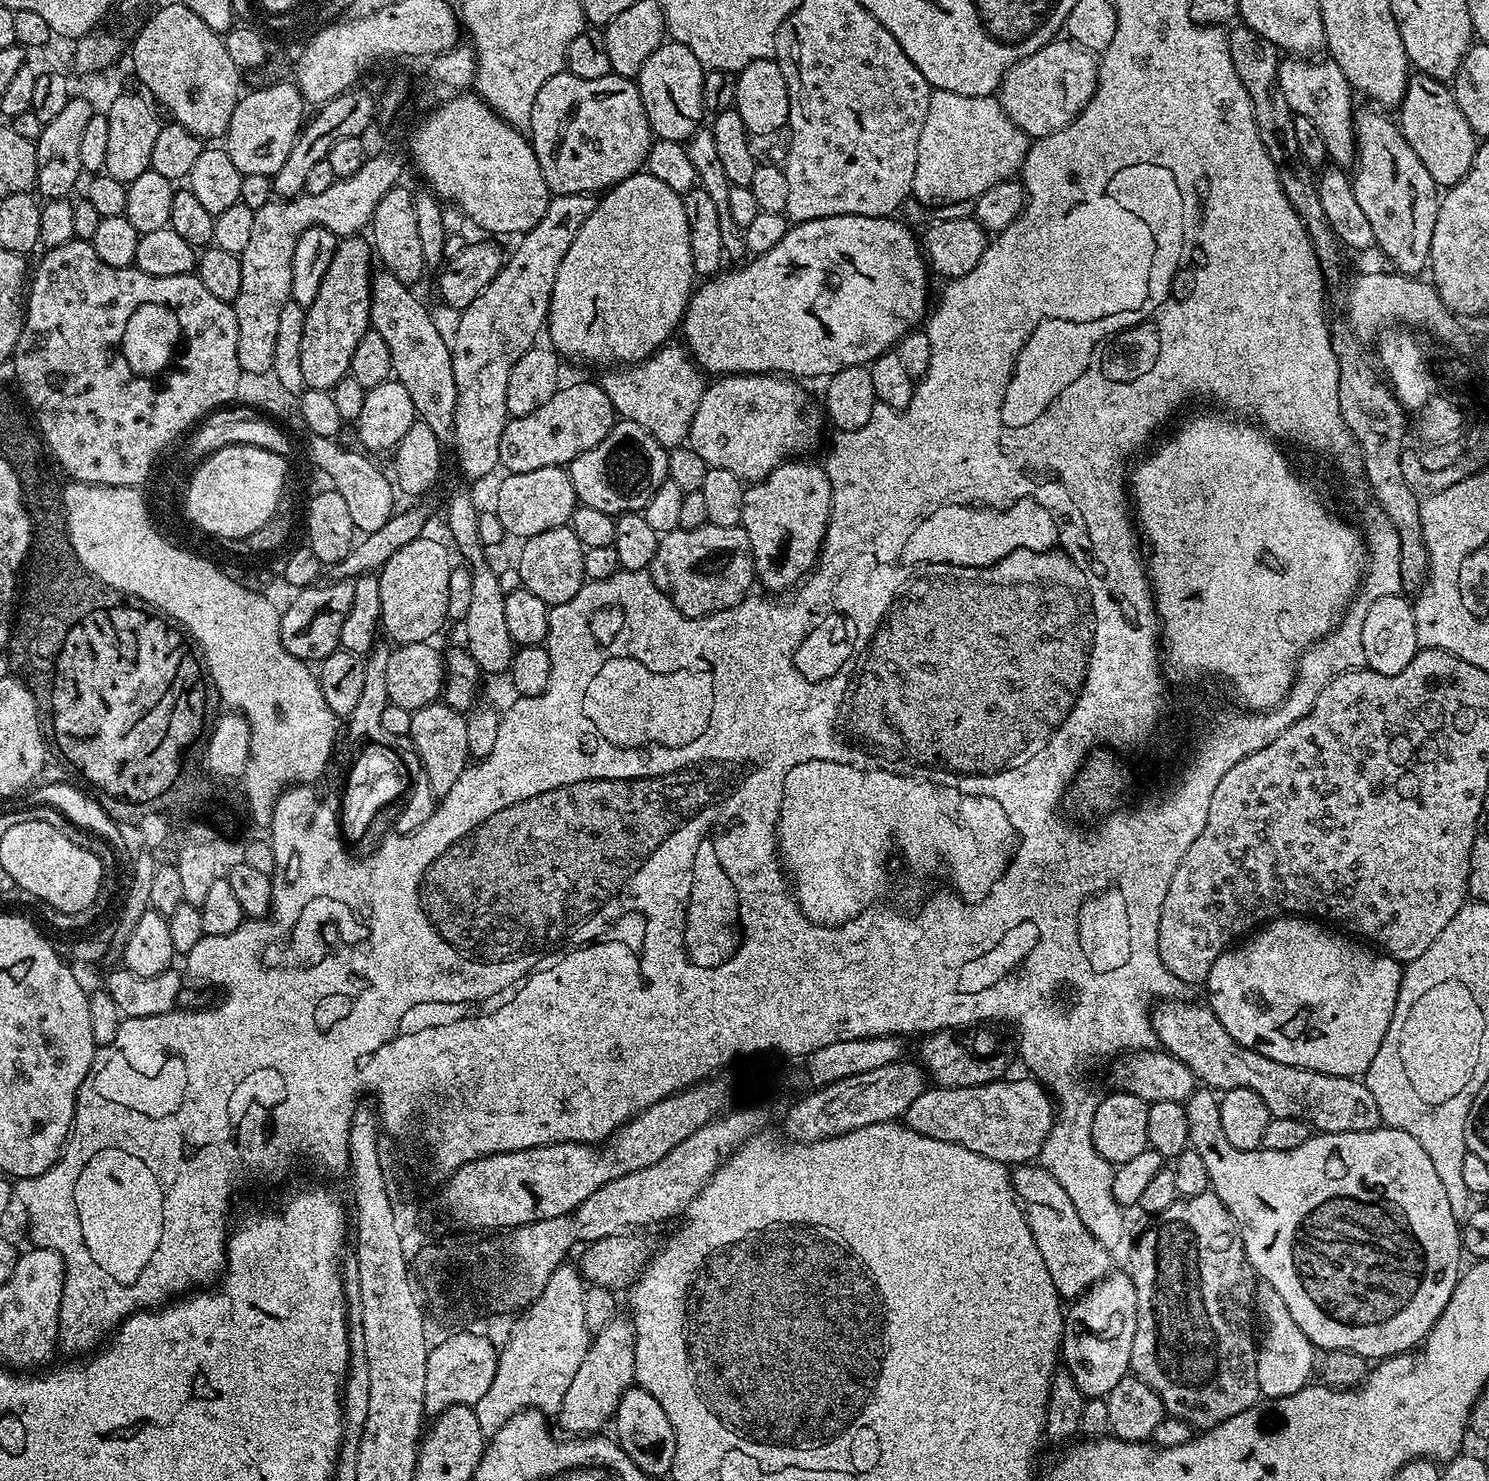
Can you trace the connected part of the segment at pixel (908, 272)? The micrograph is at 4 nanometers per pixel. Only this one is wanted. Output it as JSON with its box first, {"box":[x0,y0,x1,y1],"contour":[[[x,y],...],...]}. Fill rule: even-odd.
{"box":[682,216,930,378],"contour":[[[827,216],[826,218],[818,218],[817,220],[807,220],[801,224],[793,223],[788,229],[786,238],[782,238],[782,242],[778,242],[778,246],[774,246],[774,250],[768,250],[766,254],[761,256],[752,256],[743,266],[732,266],[727,270],[721,271],[715,278],[708,278],[703,281],[704,284],[693,291],[691,298],[688,300],[688,308],[684,311],[684,318],[682,321],[682,333],[684,332],[683,343],[686,345],[691,357],[700,365],[701,369],[705,373],[711,374],[743,374],[746,372],[766,372],[769,374],[783,374],[789,378],[804,378],[800,376],[821,376],[821,378],[827,378],[832,376],[836,372],[846,370],[850,366],[868,366],[871,365],[872,361],[877,360],[883,352],[893,351],[895,345],[900,343],[904,335],[908,332],[913,331],[917,327],[916,324],[925,319],[926,313],[930,308],[930,300],[928,304],[928,276],[930,277],[930,269],[926,263],[926,257],[922,251],[921,241],[918,236],[915,236],[902,221],[896,220],[900,218],[893,218],[892,216]]]}

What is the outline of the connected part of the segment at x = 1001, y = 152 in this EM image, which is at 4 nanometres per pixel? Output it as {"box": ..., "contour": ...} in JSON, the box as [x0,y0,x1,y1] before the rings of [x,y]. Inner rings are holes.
{"box":[912,91,1030,208],"contour":[[[933,91],[930,98],[930,110],[926,110],[926,122],[922,125],[922,138],[918,138],[918,166],[914,166],[914,186],[912,196],[920,204],[928,208],[944,208],[947,204],[964,204],[975,201],[990,186],[1001,184],[1004,180],[1011,180],[1024,167],[1024,159],[1030,147],[1030,137],[1014,123],[1000,107],[1000,101],[995,95],[990,96],[967,96],[966,94],[954,94],[953,92]]]}

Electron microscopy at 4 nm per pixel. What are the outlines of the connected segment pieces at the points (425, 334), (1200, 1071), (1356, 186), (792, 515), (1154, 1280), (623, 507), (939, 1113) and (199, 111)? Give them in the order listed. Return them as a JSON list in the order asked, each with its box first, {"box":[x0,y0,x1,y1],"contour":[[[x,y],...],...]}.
[{"box":[370,270,456,442],"contour":[[[380,270],[372,278],[372,305],[370,306],[371,331],[382,334],[386,346],[390,346],[392,371],[395,379],[410,390],[410,402],[414,402],[419,423],[430,426],[441,442],[452,440],[456,387],[452,350],[446,336],[440,333],[428,308],[394,274]]]},{"box":[1150,998,1381,1133],"contour":[[[1184,998],[1161,1000],[1151,1009],[1150,1015],[1159,1047],[1185,1064],[1201,1085],[1212,1090],[1220,1088],[1221,1093],[1232,1088],[1254,1090],[1254,1094],[1266,1102],[1266,1108],[1273,1117],[1298,1118],[1317,1133],[1369,1132],[1381,1127],[1374,1094],[1370,1094],[1363,1079],[1274,1062],[1274,1058],[1266,1058],[1266,1054],[1258,1054],[1254,1048],[1244,1048],[1230,1038],[1211,1007],[1203,1003],[1187,1004],[1186,1001]]]},{"box":[1351,110,1440,278],"contour":[[[1372,110],[1376,112],[1360,112],[1355,113],[1356,118],[1356,163],[1354,171],[1351,173],[1351,181],[1354,190],[1354,195],[1358,198],[1358,203],[1362,206],[1363,213],[1366,214],[1367,221],[1370,222],[1371,229],[1374,230],[1374,238],[1376,239],[1375,247],[1384,251],[1384,256],[1389,260],[1391,267],[1399,272],[1401,276],[1416,278],[1421,275],[1420,272],[1429,267],[1430,264],[1430,242],[1434,238],[1434,222],[1436,215],[1440,209],[1440,196],[1438,195],[1438,185],[1434,182],[1434,178],[1430,178],[1430,170],[1426,170],[1426,166],[1422,166],[1422,158],[1418,158],[1418,154],[1414,154],[1414,149],[1411,148],[1410,142],[1406,142],[1406,138],[1400,132],[1399,123],[1395,119],[1392,120],[1391,115],[1385,114],[1380,110]]]},{"box":[740,458,832,592],"contour":[[[804,458],[789,459],[787,462],[779,464],[767,478],[755,481],[751,486],[745,487],[744,489],[744,509],[742,510],[740,524],[746,530],[746,534],[750,538],[752,557],[754,558],[756,578],[759,587],[769,588],[772,592],[780,592],[783,588],[789,588],[789,590],[795,589],[797,585],[803,581],[804,577],[816,567],[816,562],[820,558],[820,548],[824,544],[824,535],[828,532],[828,519],[832,513],[832,483],[828,481],[828,473],[821,465],[819,468],[816,464],[807,464],[808,462],[809,461]]]},{"box":[1126,1190,1261,1430],"contour":[[[1209,1190],[1197,1196],[1178,1198],[1153,1220],[1156,1221],[1145,1230],[1144,1237],[1133,1246],[1126,1265],[1126,1271],[1136,1287],[1136,1329],[1134,1342],[1130,1346],[1130,1372],[1142,1382],[1146,1382],[1146,1386],[1153,1388],[1160,1401],[1164,1403],[1164,1411],[1167,1415],[1177,1416],[1190,1422],[1193,1429],[1207,1430],[1213,1428],[1215,1424],[1226,1422],[1226,1418],[1234,1418],[1234,1414],[1242,1414],[1242,1410],[1252,1408],[1261,1399],[1256,1369],[1258,1340],[1255,1335],[1252,1337],[1252,1316],[1254,1320],[1258,1277],[1248,1260],[1242,1238],[1238,1235],[1236,1219],[1215,1192]]]},{"box":[566,418,668,518],"contour":[[[620,418],[612,425],[610,434],[594,446],[594,450],[586,450],[586,454],[578,454],[566,468],[568,477],[576,491],[580,504],[594,506],[594,510],[602,510],[602,514],[610,514],[613,518],[623,516],[626,512],[643,513],[644,507],[654,498],[658,486],[668,479],[668,452],[638,422]]]},{"box":[902,1079,1054,1166],"contour":[[[1008,1079],[969,1088],[925,1087],[924,1092],[910,1102],[902,1117],[903,1123],[926,1138],[966,1146],[966,1150],[974,1150],[974,1154],[982,1154],[982,1158],[994,1158],[999,1164],[1019,1166],[1035,1161],[1051,1132],[1054,1100],[1036,1079]]]},{"box":[130,2,242,142],"contour":[[[178,2],[164,4],[144,25],[136,36],[136,41],[131,41],[130,53],[134,60],[134,76],[140,79],[149,88],[151,99],[161,109],[169,112],[171,119],[177,124],[186,126],[201,141],[212,142],[215,136],[223,137],[230,126],[230,118],[238,106],[242,95],[240,76],[242,70],[230,58],[230,50],[226,50],[224,36],[219,32],[210,30],[194,10],[182,6]]]}]

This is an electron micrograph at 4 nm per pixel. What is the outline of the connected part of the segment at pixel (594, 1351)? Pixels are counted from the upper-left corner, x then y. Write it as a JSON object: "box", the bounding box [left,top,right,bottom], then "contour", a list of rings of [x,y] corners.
{"box":[558,1318,636,1433],"contour":[[[612,1318],[591,1337],[586,1358],[582,1358],[582,1366],[578,1366],[578,1374],[574,1374],[574,1382],[570,1382],[570,1390],[566,1390],[566,1398],[560,1403],[558,1419],[562,1427],[569,1428],[569,1433],[599,1433],[603,1429],[600,1427],[615,1417],[622,1394],[634,1384],[635,1345],[636,1332],[627,1319]]]}

